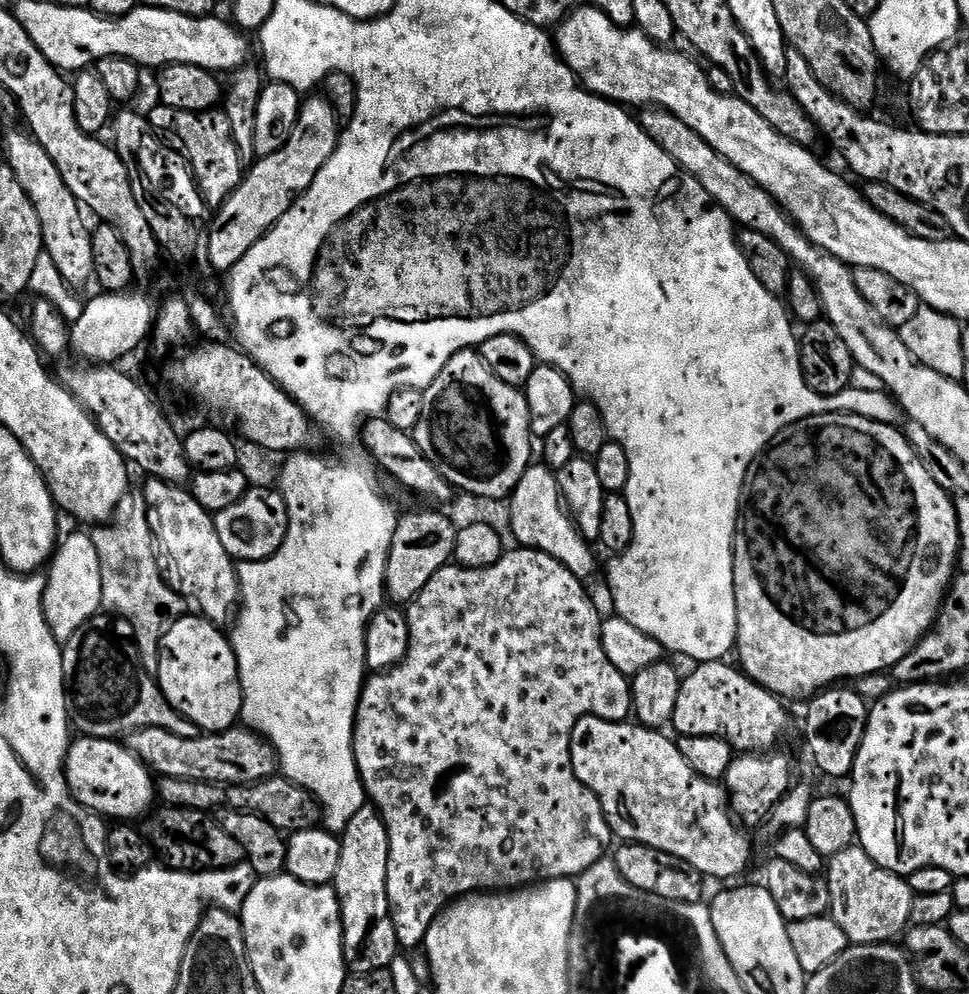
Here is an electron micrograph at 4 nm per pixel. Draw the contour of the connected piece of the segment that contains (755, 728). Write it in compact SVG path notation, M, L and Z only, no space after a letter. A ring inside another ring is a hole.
M710 660L707 662L700 662L695 665L696 668L689 676L685 675L680 681L680 693L678 694L678 706L674 706L674 714L672 715L671 727L677 728L677 733L680 736L717 736L722 738L730 745L737 753L740 754L760 754L765 750L772 750L776 744L776 735L783 730L788 724L788 712L785 701L781 700L779 696L775 696L772 692L767 692L761 684L755 684L743 670L739 667L733 666L731 668L728 662L724 660Z

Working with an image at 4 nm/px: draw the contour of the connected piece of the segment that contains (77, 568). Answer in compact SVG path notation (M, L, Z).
M72 532L65 541L63 539L47 572L44 586L46 622L56 640L67 642L74 639L75 641L95 621L92 619L103 605L103 564L99 560L98 551L89 533Z

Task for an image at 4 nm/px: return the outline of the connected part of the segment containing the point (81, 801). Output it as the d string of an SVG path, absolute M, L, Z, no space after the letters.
M81 735L79 739L69 743L68 757L64 759L68 789L76 797L77 804L85 809L93 808L104 816L113 816L116 822L136 822L139 816L147 817L152 799L155 801L158 796L158 788L149 768L119 739L103 740L86 735Z

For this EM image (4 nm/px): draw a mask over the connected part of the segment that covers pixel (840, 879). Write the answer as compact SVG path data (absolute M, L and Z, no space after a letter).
M859 846L846 847L834 854L826 864L830 894L830 916L852 944L887 944L909 927L914 893L946 892L953 887L951 872L941 868L923 868L912 873L910 883L897 872L886 870Z

